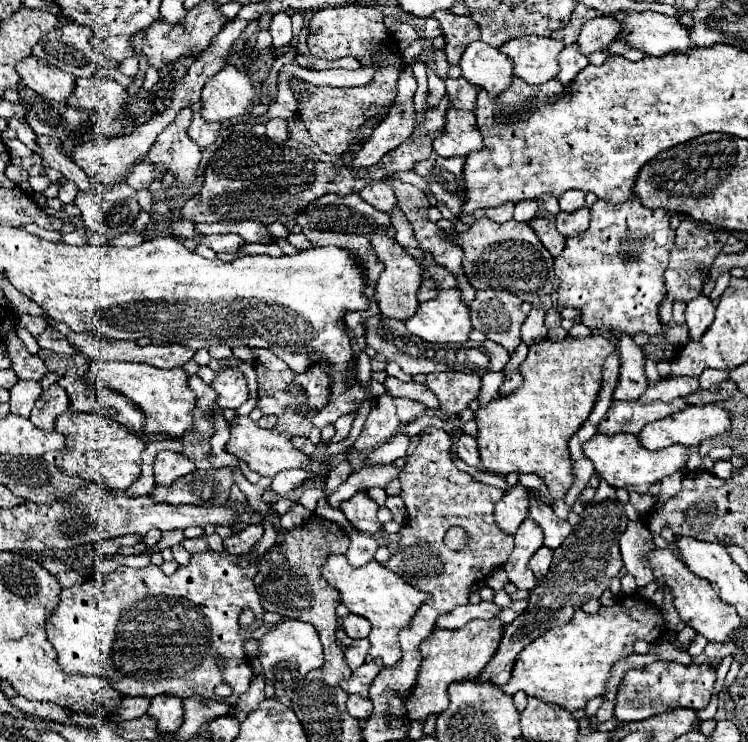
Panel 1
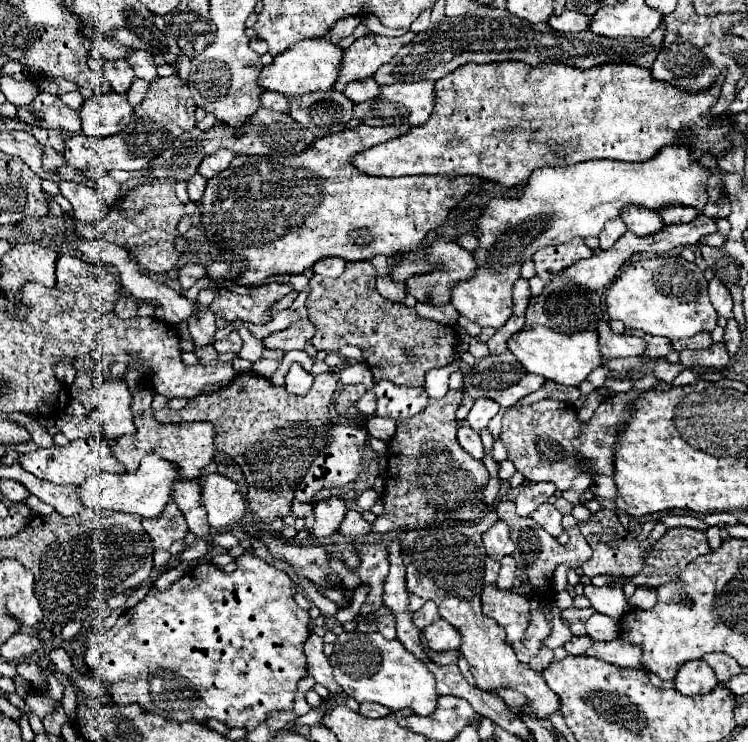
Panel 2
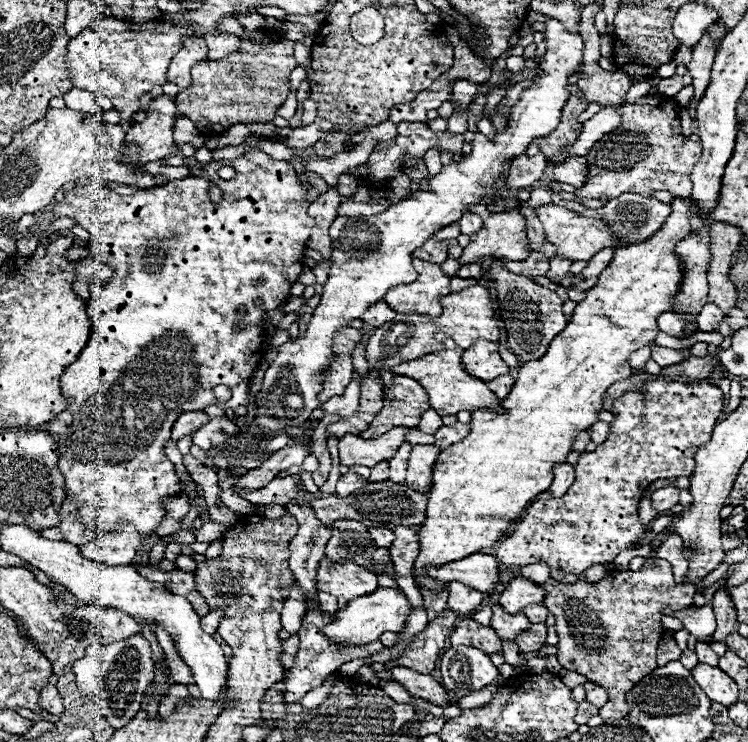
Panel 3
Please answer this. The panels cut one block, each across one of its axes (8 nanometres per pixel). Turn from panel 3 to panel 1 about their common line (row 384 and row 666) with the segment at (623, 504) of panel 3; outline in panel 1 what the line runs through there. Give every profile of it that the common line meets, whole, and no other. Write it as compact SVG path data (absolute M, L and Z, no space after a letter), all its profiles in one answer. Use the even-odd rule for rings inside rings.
M652 662L642 668L628 670L624 674L622 684L618 686L618 694L614 700L614 718L620 722L638 722L650 716L656 716L670 708L690 708L702 710L708 706L712 698L716 682L716 666L714 664L678 664L678 662Z

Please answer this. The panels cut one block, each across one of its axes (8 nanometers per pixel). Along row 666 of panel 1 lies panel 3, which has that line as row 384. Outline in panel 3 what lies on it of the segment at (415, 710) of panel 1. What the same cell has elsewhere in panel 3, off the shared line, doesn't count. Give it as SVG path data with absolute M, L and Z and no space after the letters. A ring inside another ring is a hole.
M452 344L448 350L434 352L430 356L420 356L418 360L408 360L406 364L398 364L398 368L390 368L390 372L394 372L396 376L410 376L410 378L418 380L422 384L422 388L430 396L430 406L440 416L458 414L460 410L474 412L478 408L490 408L490 410L500 412L502 410L500 400L494 396L494 392L490 392L482 380L476 380L474 376L464 372L464 368L462 368L462 352L464 352L462 348Z

